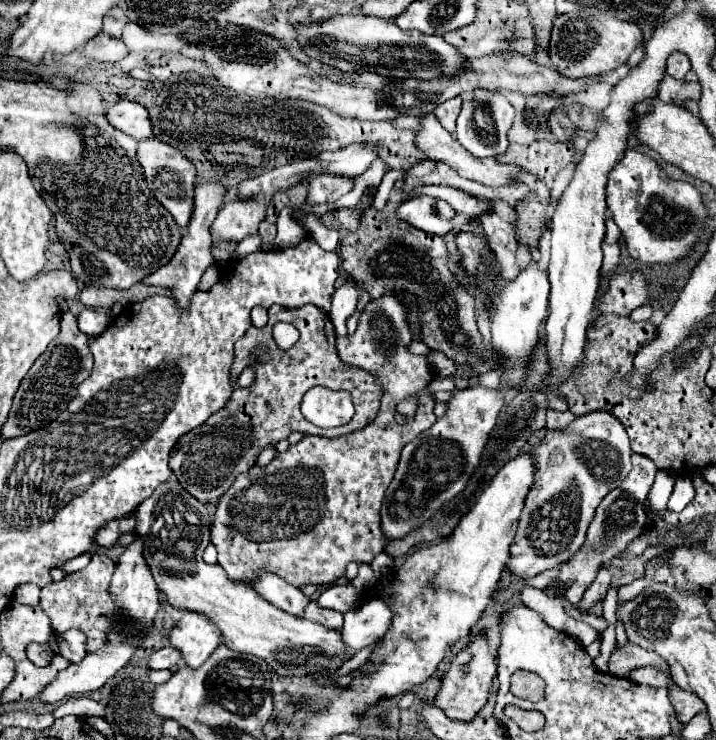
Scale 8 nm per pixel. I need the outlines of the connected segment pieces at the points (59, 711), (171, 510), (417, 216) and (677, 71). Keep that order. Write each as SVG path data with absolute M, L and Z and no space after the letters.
M69 698L67 702L63 702L61 706L57 706L53 710L55 718L63 718L67 714L75 714L75 716L105 716L105 710L99 702L91 700L91 698Z
M171 478L171 480L163 482L161 486L157 486L157 490L137 508L135 532L141 534L141 538L145 542L145 560L151 566L151 572L153 572L153 578L155 578L159 590L167 594L167 600L177 608L195 610L195 612L201 612L201 614L213 618L213 622L217 622L217 626L221 628L221 632L225 636L223 644L227 644L229 648L243 652L243 654L253 654L253 656L265 658L273 670L281 670L283 674L289 674L289 676L319 674L321 670L325 670L325 666L327 666L325 662L329 658L339 656L341 650L345 650L341 630L331 630L317 622L309 622L305 618L285 614L283 610L279 610L273 604L265 602L263 598L259 598L249 584L233 582L219 564L203 562L203 550L211 538L211 516L209 516L207 504L193 498L177 482L177 478Z
M415 196L401 202L397 214L401 220L423 232L445 236L447 232L451 232L449 220L455 216L455 210L445 200L437 200L431 196Z
M673 52L673 54L669 54L665 72L667 72L671 78L683 80L689 70L691 70L691 62L689 62L689 58L685 58L683 52Z

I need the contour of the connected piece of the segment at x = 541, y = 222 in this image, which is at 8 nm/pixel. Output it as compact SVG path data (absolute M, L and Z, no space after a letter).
M531 192L525 200L517 202L515 234L517 234L519 244L523 244L527 250L535 250L533 240L539 240L549 230L549 222L551 222L557 202L559 200L553 196L549 196L543 202L535 192Z

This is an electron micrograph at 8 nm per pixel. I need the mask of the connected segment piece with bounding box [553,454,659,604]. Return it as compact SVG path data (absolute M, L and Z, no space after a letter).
M633 454L631 462L633 462L633 470L623 480L623 484L611 490L597 506L597 512L587 530L585 544L573 558L569 558L569 562L561 568L559 576L553 580L565 586L565 596L571 604L577 604L583 598L585 588L589 586L589 582L593 582L593 574L597 572L597 566L609 564L617 554L621 554L625 546L637 538L637 530L641 530L641 522L645 522L643 502L647 500L649 486L653 484L653 478L659 468L655 466L655 462L651 462L651 458L645 458L643 454Z

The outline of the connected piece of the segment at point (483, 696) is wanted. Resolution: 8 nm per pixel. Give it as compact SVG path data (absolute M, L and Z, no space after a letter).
M487 634L473 636L473 640L459 654L453 656L449 670L441 676L441 688L435 696L435 706L439 706L453 720L473 720L481 706L485 706L487 702L495 672L497 656L489 648L489 636Z

